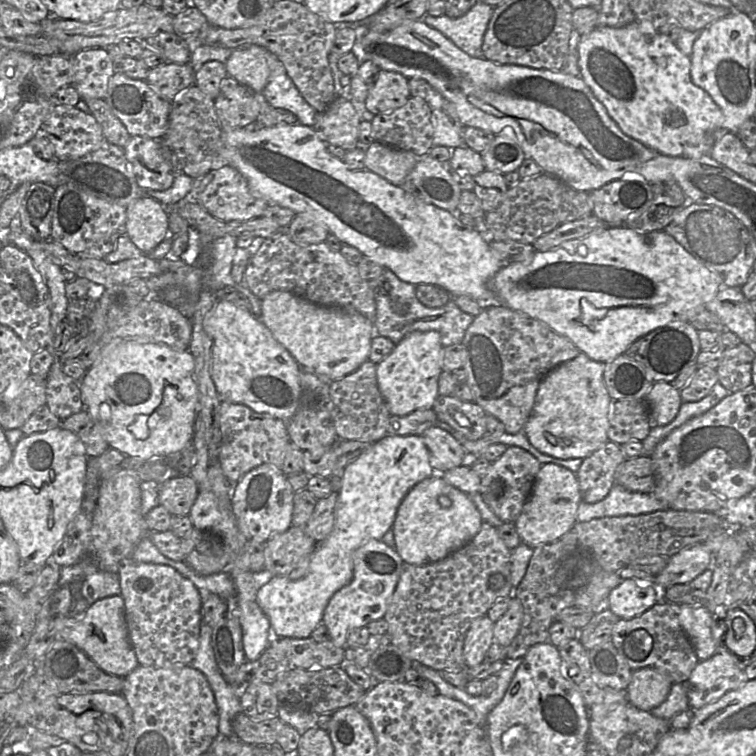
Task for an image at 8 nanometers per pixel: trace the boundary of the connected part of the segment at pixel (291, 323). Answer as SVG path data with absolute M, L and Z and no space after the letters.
M273 291L261 299L261 321L297 363L328 382L341 379L369 359L373 323L350 307L321 306L288 291Z

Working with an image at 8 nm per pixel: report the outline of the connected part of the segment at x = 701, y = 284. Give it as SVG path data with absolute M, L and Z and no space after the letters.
M608 227L603 230L596 230L583 238L566 241L552 250L546 252L536 251L530 259L524 262L503 265L491 280L491 289L498 303L502 306L543 322L557 334L572 341L580 352L585 353L590 359L602 363L609 363L616 357L624 355L629 346L637 339L657 328L667 326L674 322L688 323L690 311L710 302L722 287L723 279L718 273L709 270L699 263L672 236L664 233L663 230L650 233L638 233L628 227Z

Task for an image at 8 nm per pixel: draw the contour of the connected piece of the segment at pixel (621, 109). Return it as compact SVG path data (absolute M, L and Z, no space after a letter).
M635 21L620 28L597 26L591 32L576 39L576 48L579 54L580 77L585 81L594 96L604 105L609 116L616 122L619 128L629 137L639 141L644 146L666 156L685 157L698 159L709 156L711 149L719 138L719 132L723 129L723 115L721 109L713 101L710 95L691 80L691 58L677 48L667 36L660 34L648 21Z

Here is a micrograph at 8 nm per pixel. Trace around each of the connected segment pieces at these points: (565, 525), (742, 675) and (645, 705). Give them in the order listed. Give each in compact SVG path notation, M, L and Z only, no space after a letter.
M543 464L531 493L514 522L521 541L535 548L558 540L576 523L576 513L581 501L575 473L557 464Z
M717 652L711 658L699 661L686 682L689 709L695 711L716 702L747 681L745 663Z
M653 668L634 670L627 688L628 701L636 708L649 712L666 700L672 684L666 675Z

